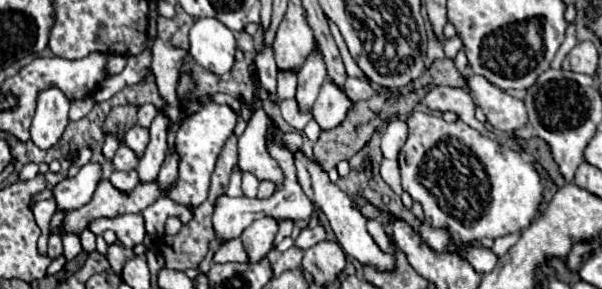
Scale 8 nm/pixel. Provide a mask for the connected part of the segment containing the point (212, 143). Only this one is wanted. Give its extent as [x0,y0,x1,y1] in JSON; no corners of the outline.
[167,97,237,207]

